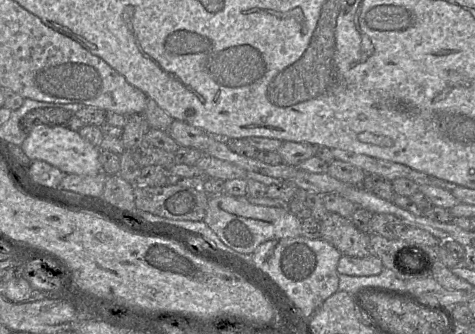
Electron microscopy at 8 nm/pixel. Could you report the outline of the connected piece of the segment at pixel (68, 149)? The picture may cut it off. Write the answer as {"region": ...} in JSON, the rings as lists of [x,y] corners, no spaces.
{"region":[[[37,125],[32,127],[21,148],[30,160],[45,161],[65,174],[95,176],[101,172],[99,162],[101,149],[99,146],[92,145],[78,131],[73,131],[66,125]]]}

